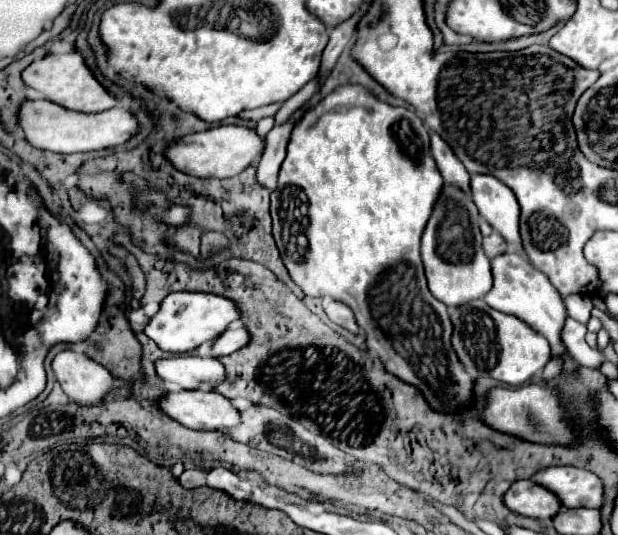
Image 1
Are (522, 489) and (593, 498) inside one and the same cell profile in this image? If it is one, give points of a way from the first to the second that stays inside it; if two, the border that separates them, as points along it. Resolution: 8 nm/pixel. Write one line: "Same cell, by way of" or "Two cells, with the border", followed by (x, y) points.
Two cells, with the border (534, 479), (537, 484), (556, 492), (559, 500), (561, 500), (562, 507)

